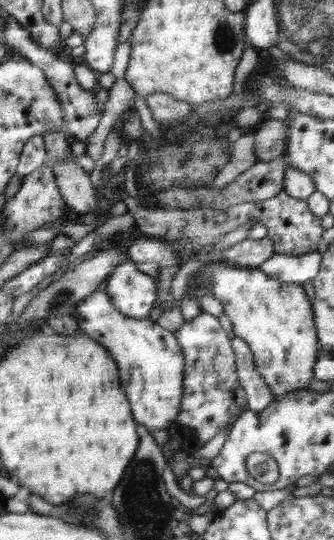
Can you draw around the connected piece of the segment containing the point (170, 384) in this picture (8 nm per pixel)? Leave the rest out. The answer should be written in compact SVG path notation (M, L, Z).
M98 288L85 300L82 301L82 304L78 306L76 311L78 316L78 324L80 324L80 330L84 331L84 334L87 334L90 338L93 338L95 341L98 341L102 345L106 346L110 350L110 354L113 355L117 366L120 368L120 374L122 374L122 386L126 386L126 396L130 399L130 406L133 411L133 418L137 421L137 424L143 424L149 430L149 433L152 433L153 430L167 430L175 424L179 411L182 409L182 398L183 398L183 389L184 389L184 380L185 380L185 354L183 348L178 342L178 338L173 332L170 332L164 329L162 326L158 325L156 321L152 321L150 318L130 318L121 313L116 306L113 305L113 302L110 302L109 294L107 292L102 292Z

